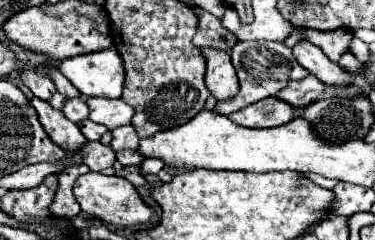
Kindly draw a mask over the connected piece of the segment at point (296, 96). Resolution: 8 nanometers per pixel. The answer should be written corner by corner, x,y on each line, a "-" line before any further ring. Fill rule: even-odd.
309,73
301,81
291,81
291,85
287,85
287,89
281,89
277,93
277,97
291,103
293,107
305,107
305,105
317,101
327,91
327,87
329,85
325,85
313,73

